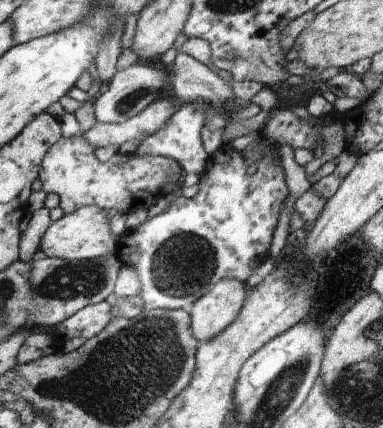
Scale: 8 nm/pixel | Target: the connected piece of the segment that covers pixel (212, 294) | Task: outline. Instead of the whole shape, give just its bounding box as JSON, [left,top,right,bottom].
[189,279,244,344]

